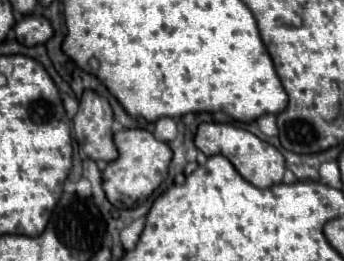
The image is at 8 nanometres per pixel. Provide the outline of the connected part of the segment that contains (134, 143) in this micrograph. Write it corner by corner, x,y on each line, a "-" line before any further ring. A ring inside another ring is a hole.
124,129
114,135
114,143
120,155
116,161
110,161
102,171
106,197
116,207
136,207
138,203
146,201
168,175
172,149
168,147
168,143
158,141
146,129

